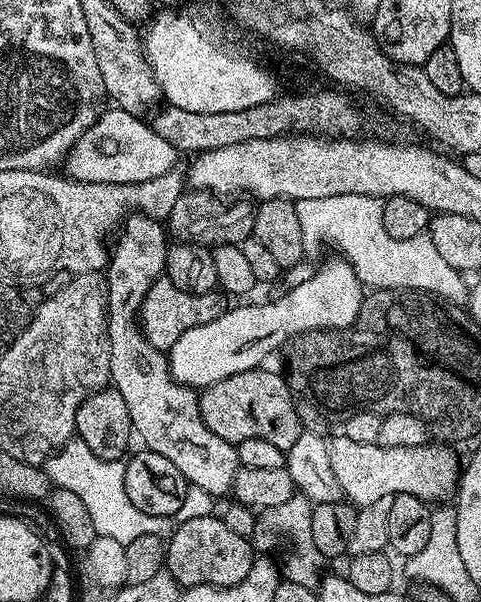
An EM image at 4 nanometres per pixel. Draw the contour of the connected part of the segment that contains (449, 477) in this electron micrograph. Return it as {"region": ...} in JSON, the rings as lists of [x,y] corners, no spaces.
{"region":[[[335,433],[327,439],[329,462],[333,473],[337,476],[337,485],[341,485],[344,496],[356,508],[373,505],[373,501],[381,501],[383,495],[412,495],[428,501],[447,501],[456,494],[461,474],[461,459],[450,451],[450,446],[439,441],[428,441],[420,447],[381,447],[378,443],[358,443],[341,433]]]}

